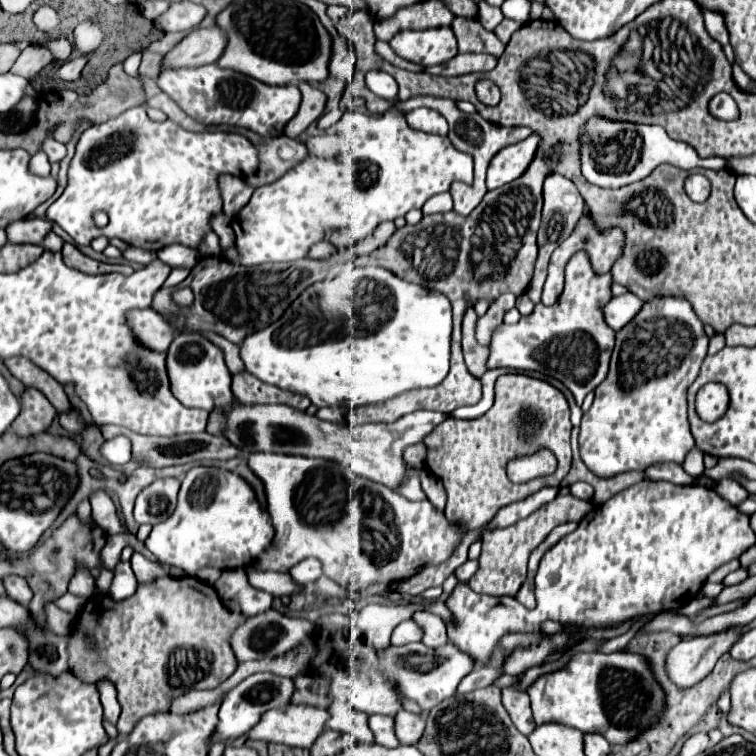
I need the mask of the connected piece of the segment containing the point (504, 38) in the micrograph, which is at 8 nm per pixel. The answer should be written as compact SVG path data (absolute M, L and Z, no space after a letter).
M503 20L503 22L495 28L495 34L497 34L497 38L499 38L503 44L507 44L509 38L511 38L511 34L513 34L517 28L519 28L517 22L513 22L513 20Z

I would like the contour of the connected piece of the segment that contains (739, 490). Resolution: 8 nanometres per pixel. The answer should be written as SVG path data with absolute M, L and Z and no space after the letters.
M723 478L723 480L719 480L719 482L715 482L715 492L721 496L721 498L725 498L729 504L733 504L733 506L739 506L743 500L747 500L749 498L749 492L743 488L743 486L739 486L735 480L729 480L729 478Z

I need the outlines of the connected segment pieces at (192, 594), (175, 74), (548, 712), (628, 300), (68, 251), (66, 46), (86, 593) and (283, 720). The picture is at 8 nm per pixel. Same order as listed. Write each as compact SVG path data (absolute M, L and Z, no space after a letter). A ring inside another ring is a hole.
M191 576L159 578L139 586L127 600L115 602L111 596L105 596L87 602L71 632L69 662L73 662L73 674L83 682L95 684L97 680L107 678L115 684L117 700L121 700L117 730L119 736L125 738L141 718L169 712L171 702L191 688L201 686L201 690L209 690L225 682L225 676L229 678L237 668L231 632L243 622L245 614L235 614L225 608L215 588L207 582ZM85 634L97 638L95 652L87 648L83 640ZM177 650L187 652L187 668L171 668L171 656Z
M217 64L163 70L157 84L165 94L179 102L181 110L185 110L191 118L205 124L243 126L261 136L283 134L285 124L297 114L301 102L297 86L267 86L241 72L219 68Z
M631 652L575 654L573 662L569 666L565 666L565 670L543 674L541 678L537 678L535 686L527 690L527 694L531 698L535 724L557 722L557 724L565 724L569 728L577 728L585 734L601 734L611 746L629 744L641 732L649 730L653 724L657 724L661 714L665 712L665 690L657 682L657 678L651 670L651 662L643 654L631 654Z
M623 294L615 296L607 306L605 306L605 320L607 324L617 332L621 330L627 322L631 322L639 310L643 308L643 300L637 298L635 294Z
M65 242L63 244L63 258L65 258L65 264L75 268L75 270L81 270L85 274L105 274L105 272L131 272L131 270L125 270L125 264L123 268L121 266L115 266L115 264L105 264L105 262L97 262L85 254L81 254L73 244Z
M65 38L51 40L51 42L43 42L43 46L47 46L57 60L67 60L67 56L71 54L71 42L65 40Z
M78 568L68 585L68 592L83 598L89 598L95 589L95 578L86 568Z
M285 706L269 710L247 734L253 740L277 742L291 748L309 748L323 734L329 712L311 706Z

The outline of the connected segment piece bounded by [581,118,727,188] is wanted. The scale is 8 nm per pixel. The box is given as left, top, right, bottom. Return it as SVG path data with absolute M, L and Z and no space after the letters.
M593 118L587 122L583 136L581 136L581 170L583 176L601 188L621 188L627 184L633 184L637 180L643 180L651 174L659 164L669 162L677 168L697 168L705 166L712 170L721 170L727 166L725 158L711 156L699 158L695 148L685 142L671 140L667 132L661 126L641 126L641 124L625 124L625 122L613 122L605 118Z

